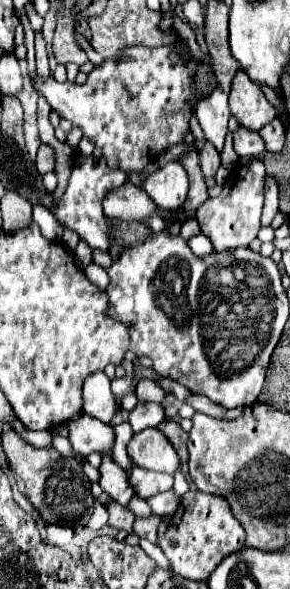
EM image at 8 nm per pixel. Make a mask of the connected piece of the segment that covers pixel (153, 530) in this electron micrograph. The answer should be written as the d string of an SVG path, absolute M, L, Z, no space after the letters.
M151 515L147 519L137 519L135 527L133 527L133 533L139 539L147 539L151 543L157 543L157 527L159 527L159 523L161 523L161 519L157 515Z

